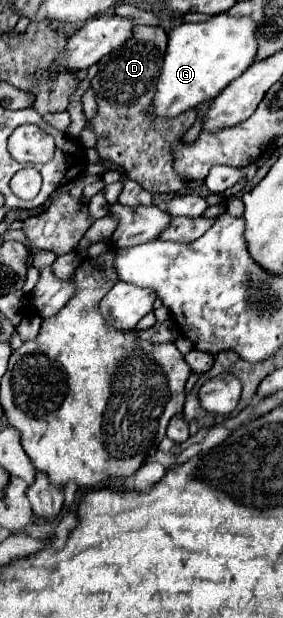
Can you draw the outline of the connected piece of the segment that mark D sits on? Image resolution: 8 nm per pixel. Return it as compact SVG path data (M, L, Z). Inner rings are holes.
M136 26L132 30L132 38L98 62L98 74L90 80L98 104L98 110L90 120L90 128L98 140L96 152L100 160L98 164L88 164L88 174L102 176L108 170L104 164L108 160L114 166L124 168L128 178L138 182L144 190L176 192L188 188L188 180L184 176L176 176L176 170L172 168L170 150L172 144L176 144L176 140L196 122L196 110L188 110L176 118L152 118L146 114L156 92L166 42L168 36L164 28Z

